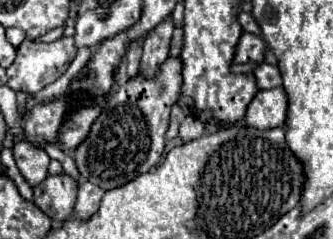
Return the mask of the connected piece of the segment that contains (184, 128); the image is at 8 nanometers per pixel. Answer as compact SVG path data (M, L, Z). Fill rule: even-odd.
M193 115L187 116L179 125L179 136L184 142L201 137L203 132L203 124Z

